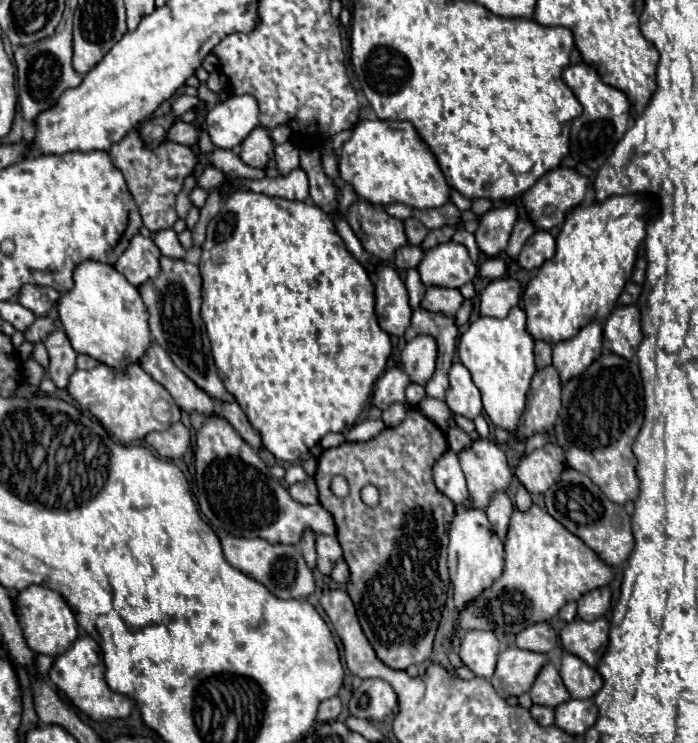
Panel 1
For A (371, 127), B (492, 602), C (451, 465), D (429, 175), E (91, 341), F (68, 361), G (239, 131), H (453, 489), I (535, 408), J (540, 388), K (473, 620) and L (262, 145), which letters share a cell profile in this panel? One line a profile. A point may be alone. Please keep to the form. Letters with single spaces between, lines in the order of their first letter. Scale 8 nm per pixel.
A D
B K
C H
E
F
G
I J
L

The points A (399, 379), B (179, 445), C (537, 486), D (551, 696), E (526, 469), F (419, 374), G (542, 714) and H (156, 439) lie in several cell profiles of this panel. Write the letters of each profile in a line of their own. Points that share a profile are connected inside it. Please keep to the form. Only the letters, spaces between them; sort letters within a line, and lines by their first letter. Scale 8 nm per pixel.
A
B H
C E
D
F
G

